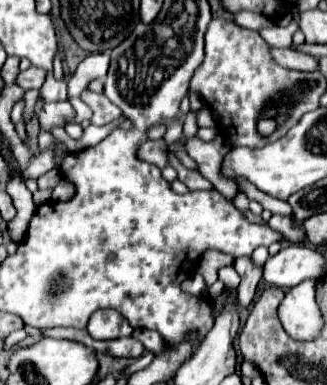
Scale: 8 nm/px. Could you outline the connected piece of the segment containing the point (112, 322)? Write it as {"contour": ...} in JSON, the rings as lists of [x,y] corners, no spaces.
{"contour":[[[101,310],[101,312],[93,314],[93,320],[89,320],[87,332],[95,340],[119,340],[119,338],[131,336],[133,328],[119,312]]]}

